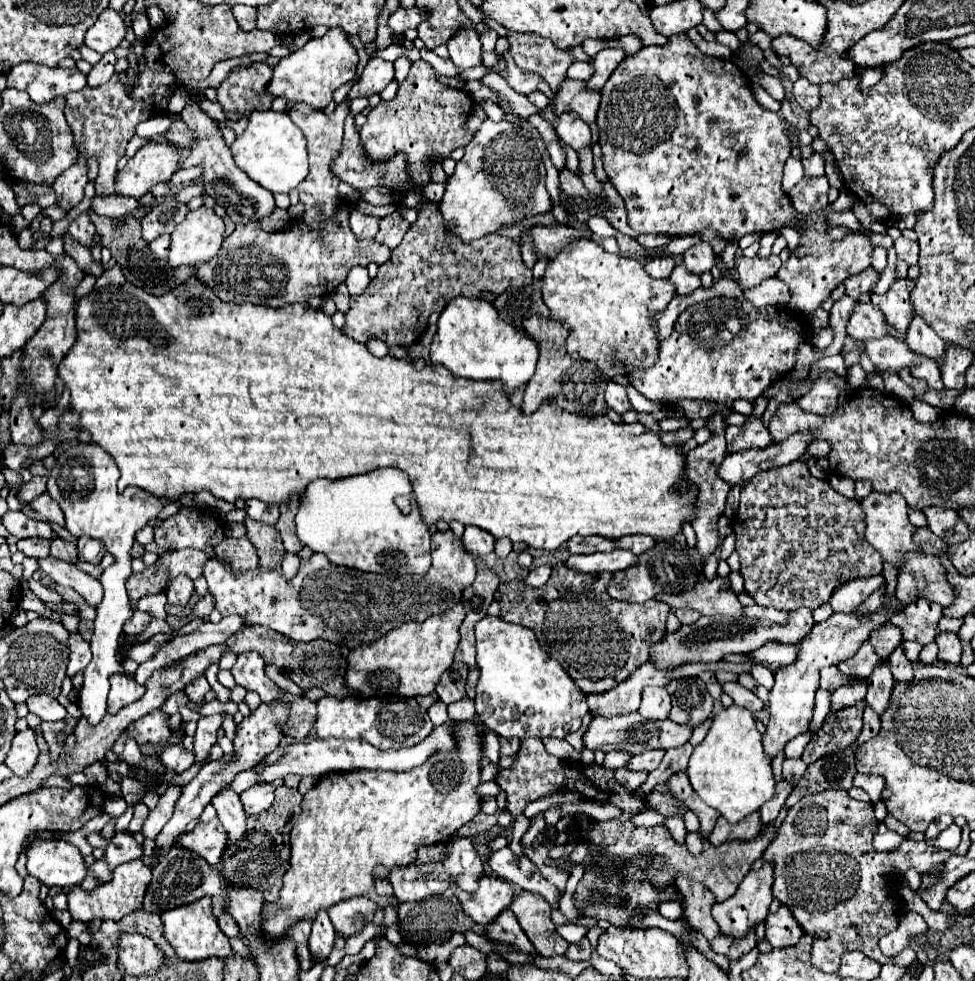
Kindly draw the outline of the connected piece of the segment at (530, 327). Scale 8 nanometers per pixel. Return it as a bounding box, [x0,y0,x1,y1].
[522,317,608,417]

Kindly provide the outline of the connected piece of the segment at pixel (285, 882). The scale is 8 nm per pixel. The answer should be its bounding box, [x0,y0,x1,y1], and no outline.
[260,721,482,943]

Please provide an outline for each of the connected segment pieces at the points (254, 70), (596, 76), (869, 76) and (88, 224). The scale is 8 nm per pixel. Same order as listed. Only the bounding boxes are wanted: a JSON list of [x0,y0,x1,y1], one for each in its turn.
[[218,63,272,119],[586,49,626,91],[858,67,880,87],[68,213,96,247]]

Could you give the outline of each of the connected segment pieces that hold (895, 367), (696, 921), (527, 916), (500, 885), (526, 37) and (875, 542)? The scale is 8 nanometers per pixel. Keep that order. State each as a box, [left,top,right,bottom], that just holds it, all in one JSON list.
[[864,337,926,375],[676,873,718,939],[510,891,568,957],[448,875,514,927],[508,33,574,89],[860,491,918,565]]

